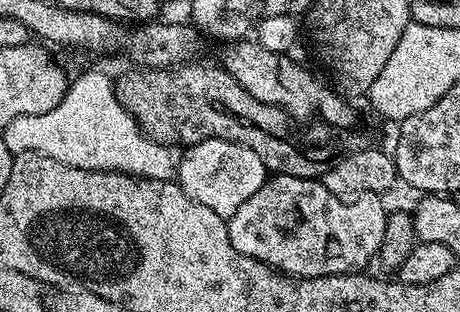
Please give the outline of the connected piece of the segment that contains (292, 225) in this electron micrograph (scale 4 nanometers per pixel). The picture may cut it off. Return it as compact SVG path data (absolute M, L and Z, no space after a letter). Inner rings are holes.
M272 175L262 187L258 187L258 191L254 191L254 195L250 195L250 199L246 199L246 203L242 203L242 207L238 207L238 211L234 211L232 217L227 218L230 243L234 243L234 251L238 251L244 257L258 259L262 264L269 265L271 269L276 269L279 273L290 277L325 277L335 273L354 273L363 270L364 264L377 256L379 244L382 243L382 237L385 234L386 221L390 214L388 209L384 210L384 200L383 196L374 193L360 193L357 197L345 199L334 195L319 180L310 177Z

